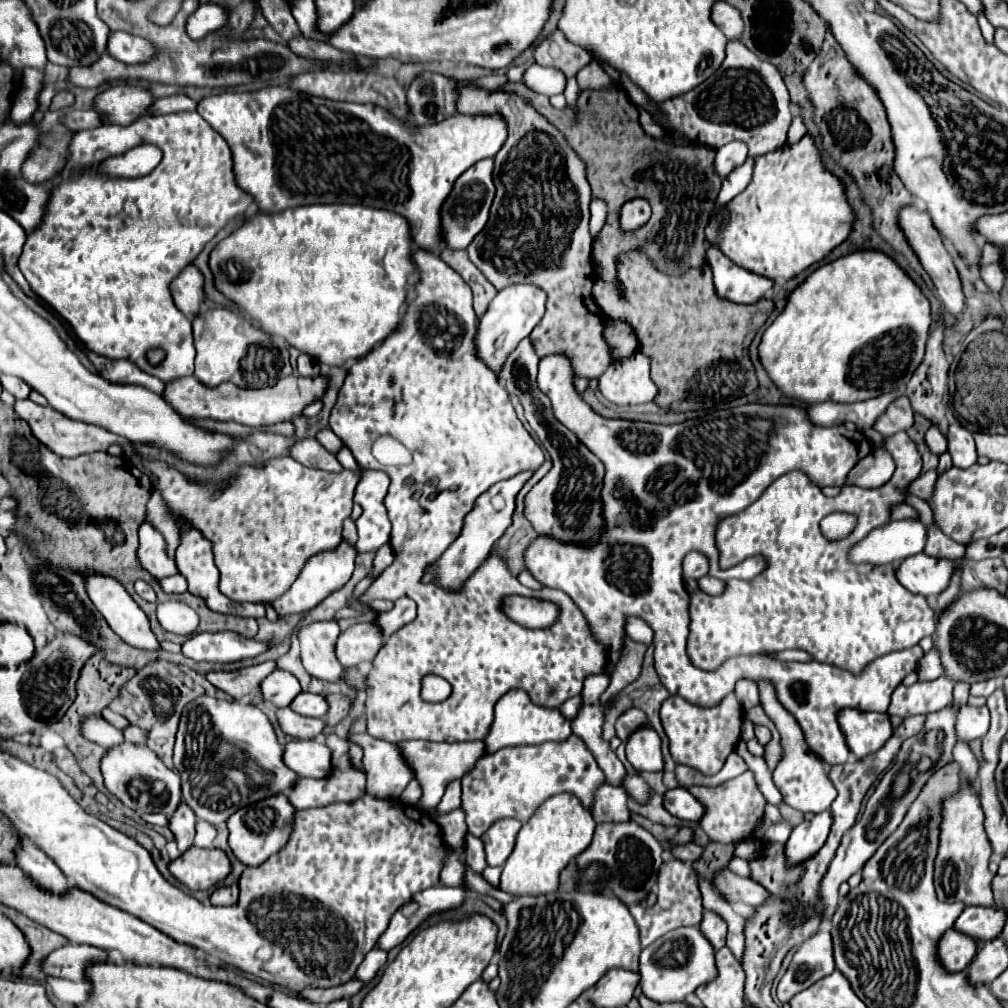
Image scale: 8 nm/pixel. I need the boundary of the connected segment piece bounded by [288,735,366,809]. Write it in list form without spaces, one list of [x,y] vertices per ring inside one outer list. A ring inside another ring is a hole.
[[[326,735],[326,747],[332,753],[332,773],[330,777],[324,779],[298,779],[292,789],[288,791],[288,801],[294,805],[294,809],[310,809],[310,807],[326,807],[334,801],[354,801],[356,797],[364,795],[364,785],[366,785],[366,775],[364,771],[352,769],[348,761],[348,747],[346,737],[338,735]]]

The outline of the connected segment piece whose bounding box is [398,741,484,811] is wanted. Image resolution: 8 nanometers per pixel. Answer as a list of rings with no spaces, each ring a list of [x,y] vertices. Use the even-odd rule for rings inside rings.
[[[402,741],[398,743],[400,753],[408,767],[414,771],[414,777],[420,781],[422,787],[422,801],[420,807],[426,811],[430,807],[436,807],[444,795],[444,789],[450,781],[462,779],[470,767],[474,767],[474,759],[480,759],[484,755],[484,743],[434,743],[434,741]]]

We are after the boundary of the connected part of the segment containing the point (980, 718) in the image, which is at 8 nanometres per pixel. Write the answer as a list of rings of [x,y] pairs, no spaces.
[[[962,707],[958,713],[958,723],[956,723],[956,731],[958,731],[958,739],[964,741],[972,741],[978,737],[984,737],[986,731],[990,727],[990,711],[988,707]]]

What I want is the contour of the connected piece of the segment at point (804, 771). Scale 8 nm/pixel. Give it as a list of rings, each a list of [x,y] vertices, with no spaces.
[[[760,683],[760,701],[764,711],[768,713],[768,717],[772,717],[772,721],[776,723],[780,735],[782,735],[782,745],[784,745],[784,759],[782,763],[778,763],[778,767],[774,769],[774,783],[780,789],[784,801],[802,811],[802,813],[822,813],[826,811],[832,801],[836,799],[836,789],[830,783],[824,765],[818,761],[818,757],[806,749],[806,741],[802,739],[802,729],[796,725],[796,721],[792,719],[792,715],[778,703],[776,695],[774,695],[774,687],[770,687],[770,683]]]

